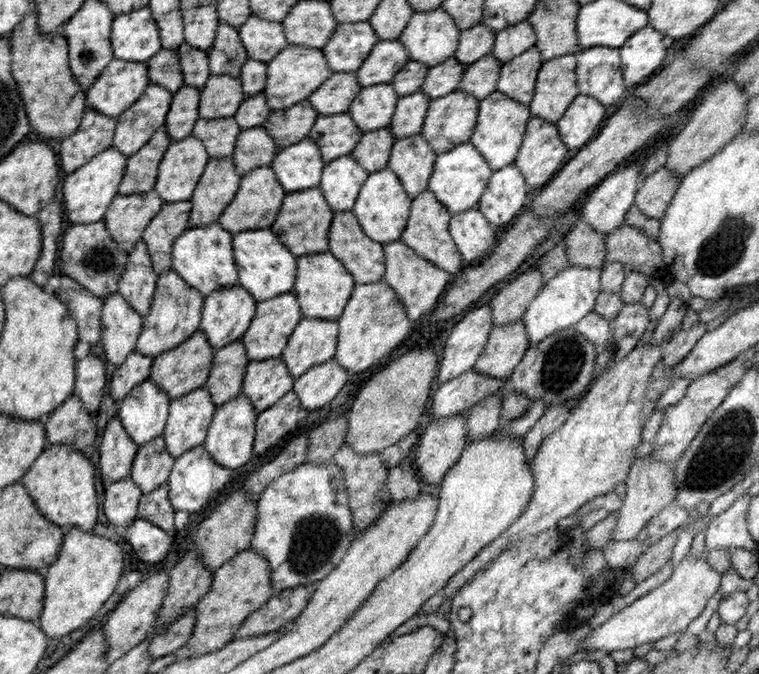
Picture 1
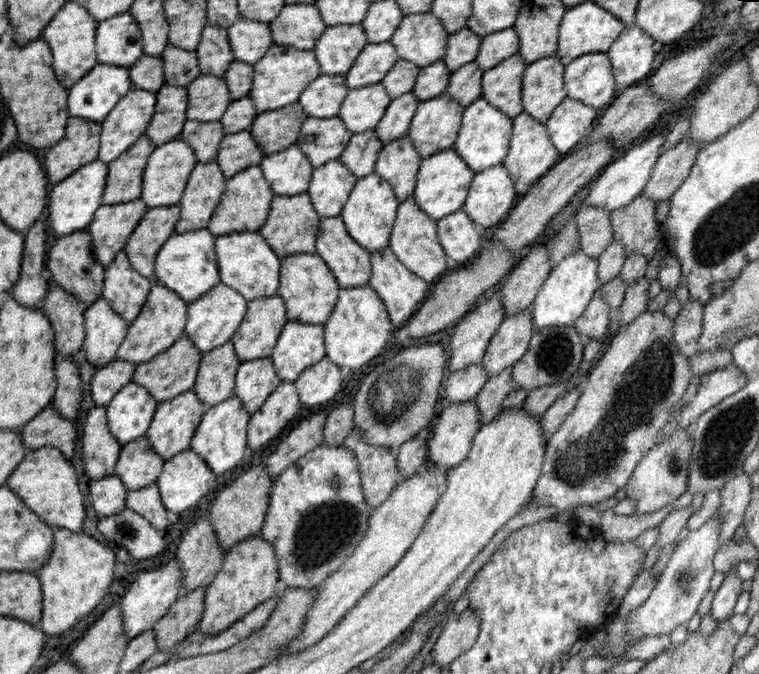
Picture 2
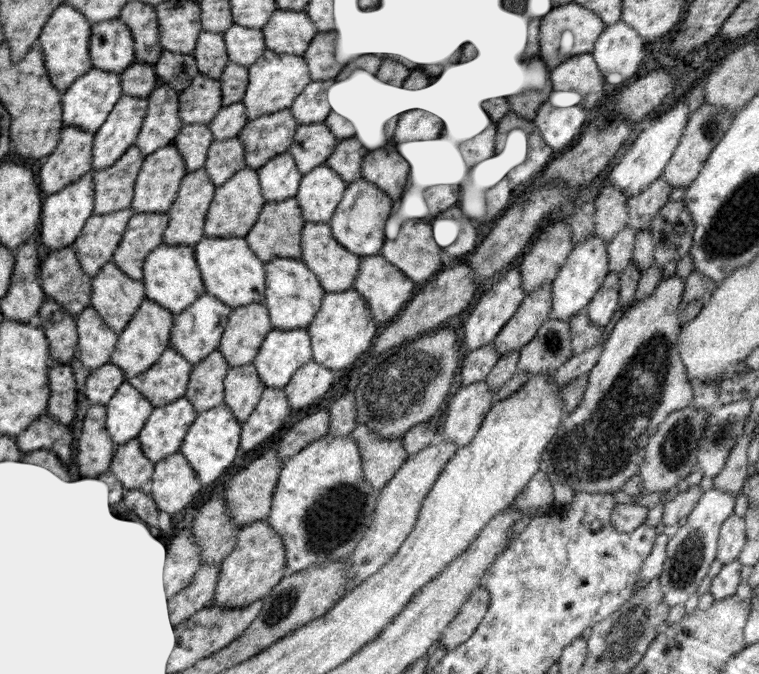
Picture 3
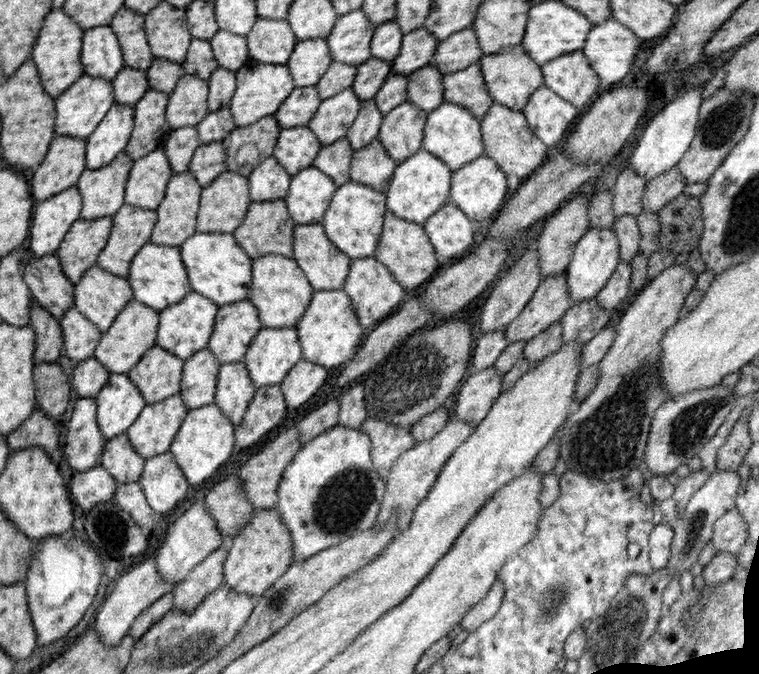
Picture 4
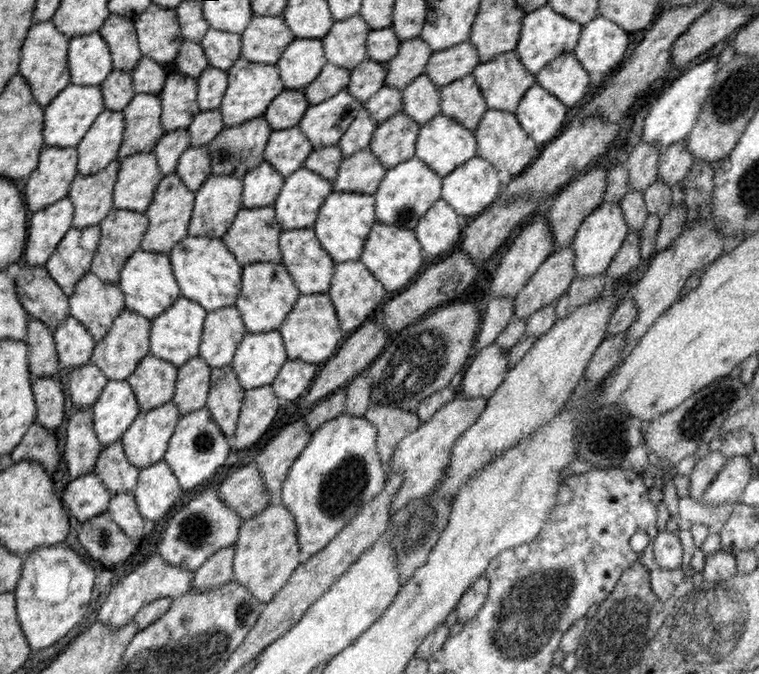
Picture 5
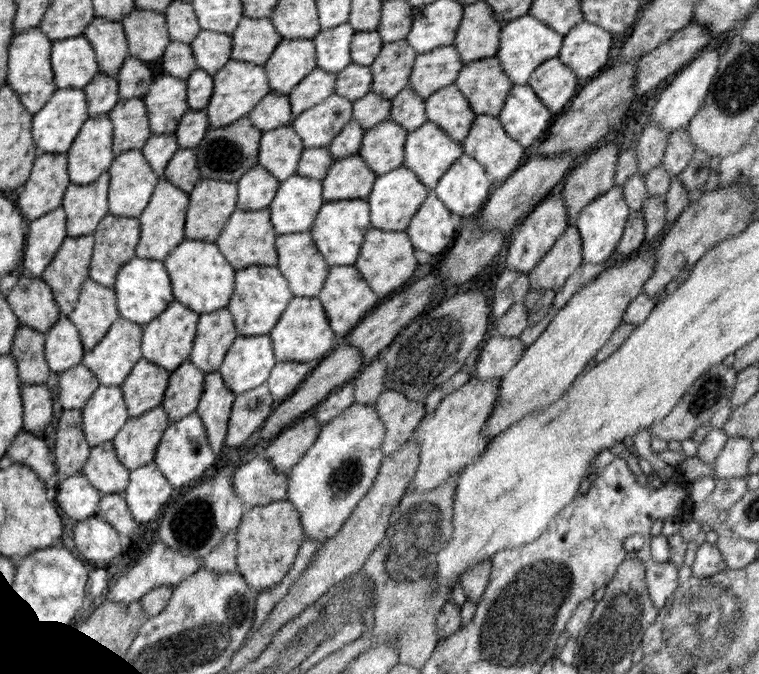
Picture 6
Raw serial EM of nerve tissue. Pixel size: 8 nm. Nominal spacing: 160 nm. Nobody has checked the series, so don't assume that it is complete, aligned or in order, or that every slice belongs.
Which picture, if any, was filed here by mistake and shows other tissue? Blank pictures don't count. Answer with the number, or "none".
none

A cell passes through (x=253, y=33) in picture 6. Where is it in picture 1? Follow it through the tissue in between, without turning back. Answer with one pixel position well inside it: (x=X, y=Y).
(x=310, y=23)

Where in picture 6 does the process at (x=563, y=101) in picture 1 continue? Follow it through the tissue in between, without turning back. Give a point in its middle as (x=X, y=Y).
(x=484, y=83)

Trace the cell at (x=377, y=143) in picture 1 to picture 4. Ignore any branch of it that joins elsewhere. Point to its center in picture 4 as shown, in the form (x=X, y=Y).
(x=335, y=159)

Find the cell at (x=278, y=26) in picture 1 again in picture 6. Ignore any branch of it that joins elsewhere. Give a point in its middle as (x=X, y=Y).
(x=212, y=50)

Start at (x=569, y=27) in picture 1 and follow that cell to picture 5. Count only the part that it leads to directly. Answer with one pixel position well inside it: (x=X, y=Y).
(x=497, y=29)

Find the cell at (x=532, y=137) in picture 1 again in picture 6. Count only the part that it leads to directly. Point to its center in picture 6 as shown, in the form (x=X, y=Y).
(x=488, y=142)

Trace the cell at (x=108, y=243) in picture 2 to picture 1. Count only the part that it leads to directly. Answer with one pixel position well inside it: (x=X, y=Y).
(x=130, y=214)

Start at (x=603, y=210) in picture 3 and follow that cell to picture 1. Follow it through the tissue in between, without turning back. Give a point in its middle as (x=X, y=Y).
(x=585, y=249)

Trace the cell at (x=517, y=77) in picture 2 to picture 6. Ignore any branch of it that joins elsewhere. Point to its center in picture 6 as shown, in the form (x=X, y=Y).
(x=447, y=107)

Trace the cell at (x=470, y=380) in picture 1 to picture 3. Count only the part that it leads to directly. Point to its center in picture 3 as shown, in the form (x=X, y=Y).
(x=478, y=364)

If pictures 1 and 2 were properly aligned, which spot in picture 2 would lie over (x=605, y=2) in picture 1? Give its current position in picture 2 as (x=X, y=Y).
(x=605, y=6)

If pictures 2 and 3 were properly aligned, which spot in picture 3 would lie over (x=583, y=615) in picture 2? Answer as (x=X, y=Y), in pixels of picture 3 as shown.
(x=581, y=610)

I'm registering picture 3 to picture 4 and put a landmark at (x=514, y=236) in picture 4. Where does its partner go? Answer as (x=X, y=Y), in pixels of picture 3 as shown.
(x=511, y=232)

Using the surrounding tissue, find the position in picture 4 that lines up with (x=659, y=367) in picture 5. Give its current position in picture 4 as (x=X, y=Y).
(x=657, y=369)

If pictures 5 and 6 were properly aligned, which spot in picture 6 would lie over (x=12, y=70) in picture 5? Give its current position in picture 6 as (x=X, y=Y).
(x=9, y=68)

